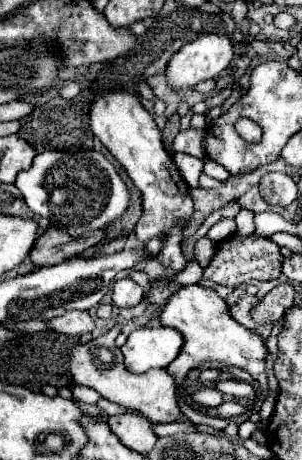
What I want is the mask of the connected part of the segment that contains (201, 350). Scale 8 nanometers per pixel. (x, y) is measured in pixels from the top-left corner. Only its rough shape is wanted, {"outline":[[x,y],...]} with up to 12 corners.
{"outline":[[186,285],[160,313],[184,335],[166,367],[184,411],[190,371],[218,361],[248,371],[268,393],[262,337],[232,319],[212,289]]}

